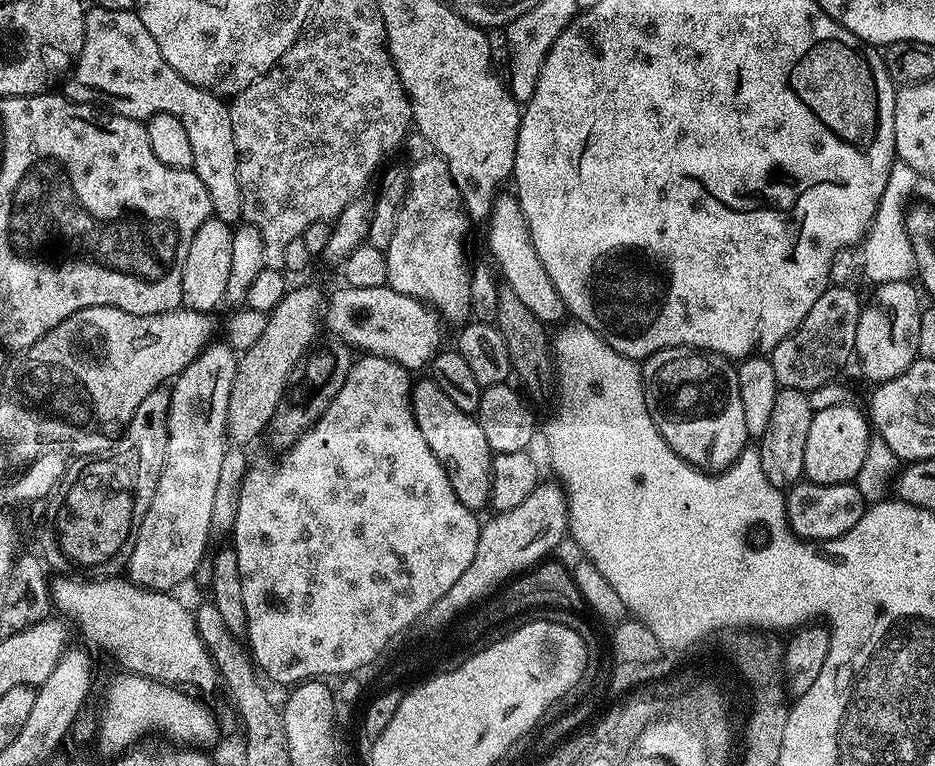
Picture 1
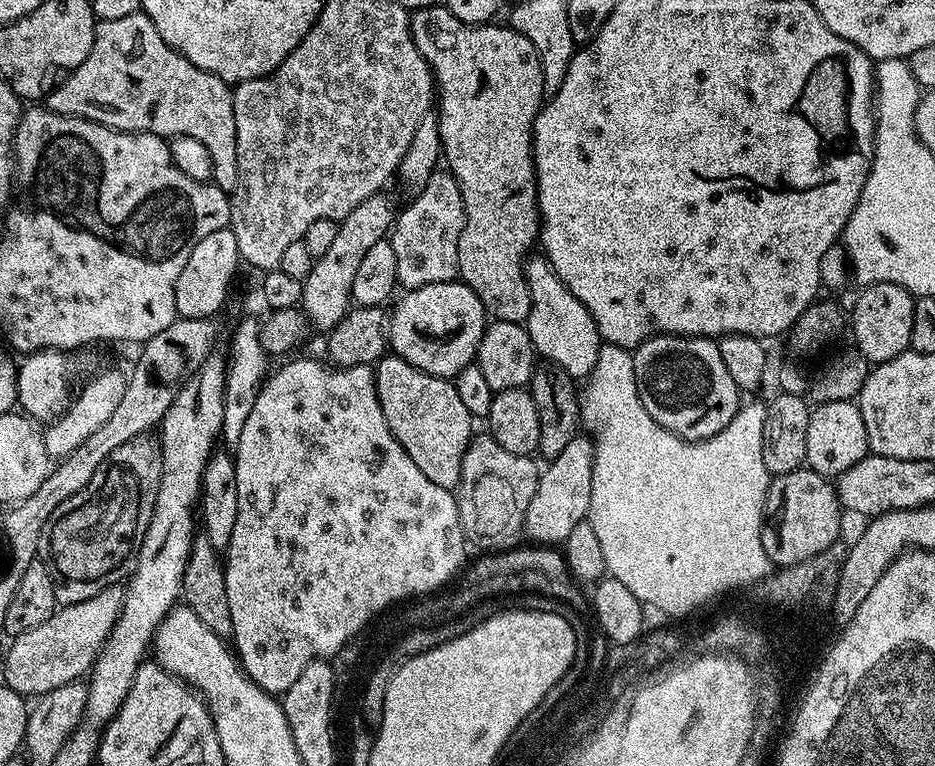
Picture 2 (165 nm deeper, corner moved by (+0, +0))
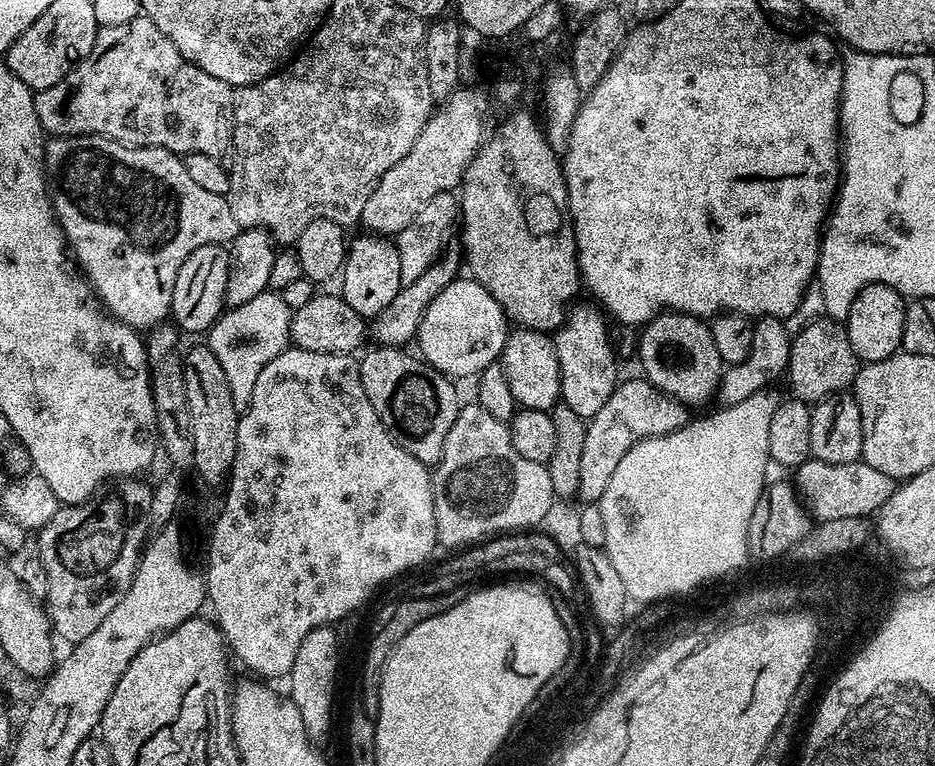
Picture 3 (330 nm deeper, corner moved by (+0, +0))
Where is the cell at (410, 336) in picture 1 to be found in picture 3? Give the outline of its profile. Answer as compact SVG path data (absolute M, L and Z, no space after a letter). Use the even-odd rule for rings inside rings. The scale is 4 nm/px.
M457 278L426 306L414 341L424 363L449 378L475 378L486 366L497 363L510 331L510 321L502 306L477 280Z

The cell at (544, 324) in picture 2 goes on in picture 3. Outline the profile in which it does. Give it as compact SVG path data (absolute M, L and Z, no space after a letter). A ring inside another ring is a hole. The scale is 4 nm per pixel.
M579 304L565 315L564 323L556 329L554 343L560 367L560 400L570 406L574 414L590 418L598 414L602 406L606 406L606 398L610 398L616 388L616 356L612 353L611 342L608 341L605 317L595 307L592 309Z

